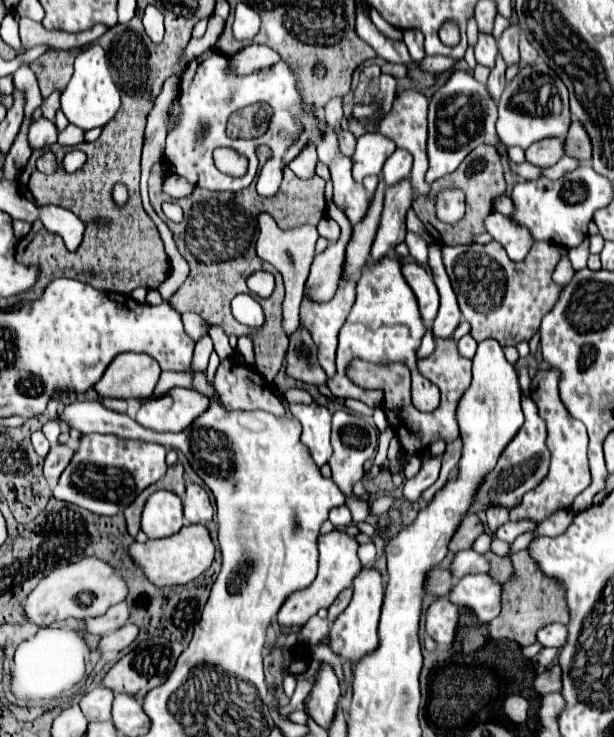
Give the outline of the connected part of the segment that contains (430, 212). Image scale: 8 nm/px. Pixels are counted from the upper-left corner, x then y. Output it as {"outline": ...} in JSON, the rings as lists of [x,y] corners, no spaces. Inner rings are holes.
{"outline":[[[477,146],[475,150],[471,150],[471,154],[467,154],[467,158],[459,164],[459,168],[439,180],[435,180],[431,184],[433,190],[443,190],[447,186],[457,186],[461,190],[465,190],[465,196],[471,196],[471,204],[467,202],[467,212],[465,212],[465,218],[463,222],[457,222],[457,224],[443,224],[435,218],[435,210],[433,206],[429,206],[427,202],[429,200],[415,200],[413,202],[413,210],[417,212],[419,220],[425,224],[425,228],[429,230],[429,234],[439,242],[443,244],[449,244],[449,246],[455,246],[455,244],[471,244],[473,242],[473,236],[475,234],[483,234],[485,232],[485,218],[493,212],[493,206],[495,206],[495,200],[499,196],[503,196],[507,192],[507,184],[505,184],[505,178],[503,178],[503,166],[499,162],[499,152],[495,150],[495,146]]]}

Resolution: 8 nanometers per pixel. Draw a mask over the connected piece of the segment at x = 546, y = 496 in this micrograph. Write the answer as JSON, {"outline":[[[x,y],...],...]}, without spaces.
{"outline":[[[557,368],[539,370],[531,382],[529,396],[537,404],[539,416],[547,424],[547,434],[549,434],[547,446],[551,450],[551,468],[549,468],[549,474],[543,478],[543,482],[535,490],[527,492],[523,496],[521,504],[517,504],[511,510],[511,520],[531,520],[531,522],[539,524],[539,522],[551,518],[555,512],[569,508],[573,504],[575,496],[591,484],[589,466],[587,466],[587,442],[589,442],[587,430],[585,430],[583,422],[575,420],[563,406],[563,402],[559,398],[559,382],[561,382],[561,372]]]}

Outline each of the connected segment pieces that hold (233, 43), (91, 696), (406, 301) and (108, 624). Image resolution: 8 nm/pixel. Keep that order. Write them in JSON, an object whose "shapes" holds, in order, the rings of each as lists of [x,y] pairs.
{"shapes":[[[[230,7],[230,15],[226,20],[224,30],[217,41],[217,48],[223,50],[225,54],[235,54],[245,46],[244,42],[234,39],[232,32],[232,24],[234,21],[234,7]]],[[[105,686],[93,688],[91,692],[87,692],[83,696],[83,700],[79,702],[83,714],[87,716],[87,720],[111,720],[111,708],[113,708],[113,700],[115,694],[111,690],[107,690]]],[[[393,256],[373,264],[363,272],[357,282],[357,300],[339,332],[337,348],[337,374],[327,380],[327,388],[337,398],[357,398],[371,408],[379,408],[383,400],[381,390],[365,390],[347,376],[347,366],[353,360],[365,360],[375,364],[405,362],[413,372],[413,404],[421,412],[433,412],[439,406],[439,388],[423,378],[417,370],[419,340],[425,334],[425,326],[419,314],[417,298],[401,276],[401,262]]],[[[119,602],[111,606],[103,616],[87,620],[87,632],[91,634],[109,634],[119,630],[129,620],[129,606],[127,602]]]]}

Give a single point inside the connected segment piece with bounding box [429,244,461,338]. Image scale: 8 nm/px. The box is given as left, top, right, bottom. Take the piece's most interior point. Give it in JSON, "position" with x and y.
{"position":[449,316]}

